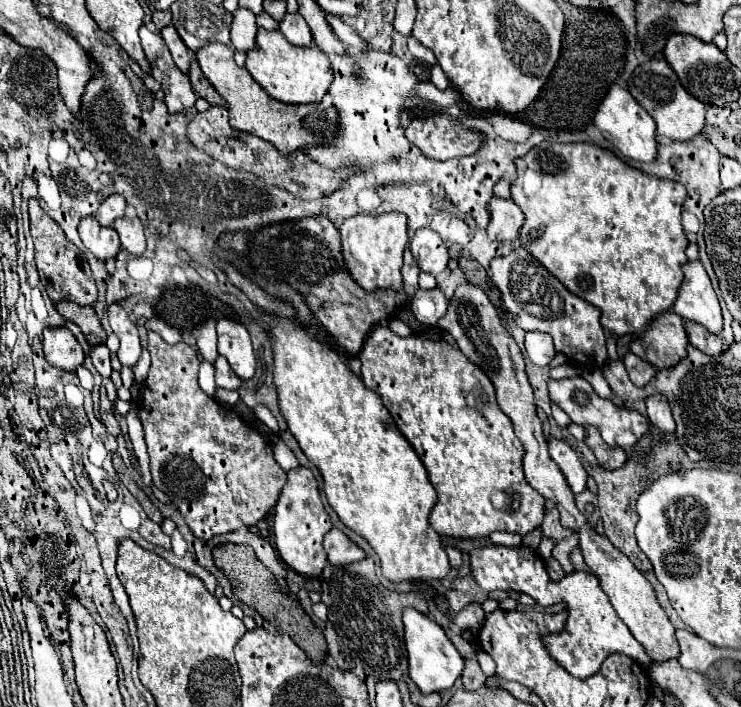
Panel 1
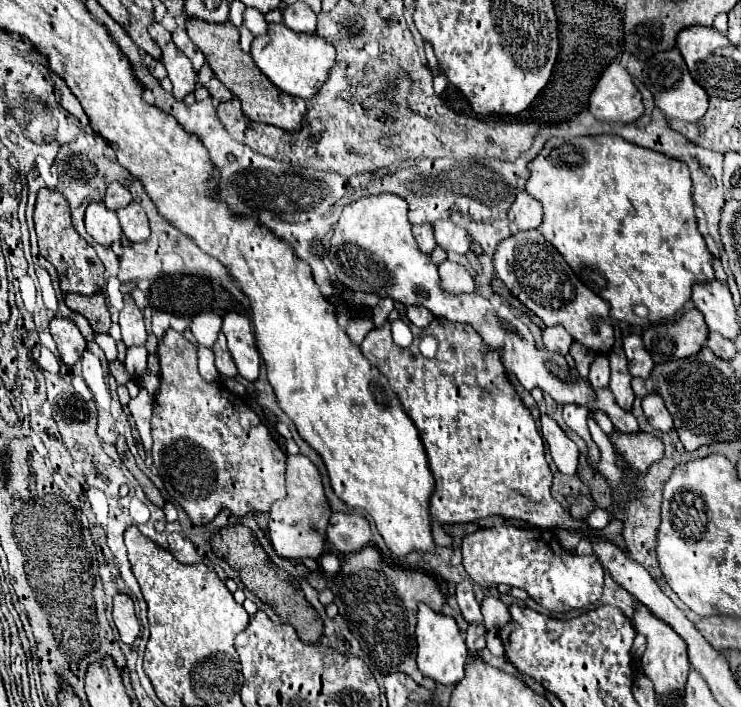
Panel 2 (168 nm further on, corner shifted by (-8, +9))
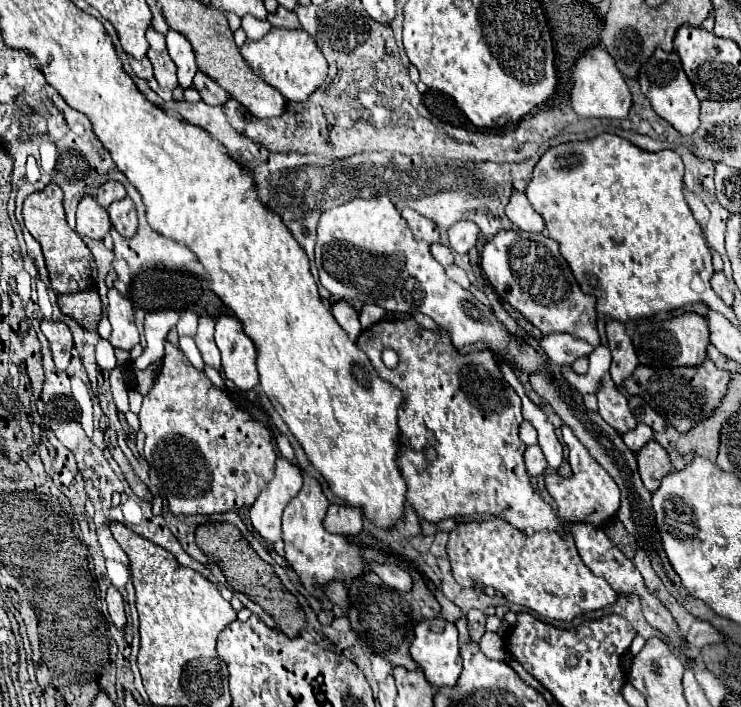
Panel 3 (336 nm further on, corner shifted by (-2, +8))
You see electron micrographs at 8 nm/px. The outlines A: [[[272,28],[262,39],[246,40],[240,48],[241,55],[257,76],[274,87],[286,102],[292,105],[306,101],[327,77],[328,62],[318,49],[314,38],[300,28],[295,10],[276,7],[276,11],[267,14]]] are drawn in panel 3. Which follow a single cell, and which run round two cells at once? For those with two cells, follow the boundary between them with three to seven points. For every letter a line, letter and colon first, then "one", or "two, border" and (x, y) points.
A: two, border (272, 27), (286, 28), (299, 28)

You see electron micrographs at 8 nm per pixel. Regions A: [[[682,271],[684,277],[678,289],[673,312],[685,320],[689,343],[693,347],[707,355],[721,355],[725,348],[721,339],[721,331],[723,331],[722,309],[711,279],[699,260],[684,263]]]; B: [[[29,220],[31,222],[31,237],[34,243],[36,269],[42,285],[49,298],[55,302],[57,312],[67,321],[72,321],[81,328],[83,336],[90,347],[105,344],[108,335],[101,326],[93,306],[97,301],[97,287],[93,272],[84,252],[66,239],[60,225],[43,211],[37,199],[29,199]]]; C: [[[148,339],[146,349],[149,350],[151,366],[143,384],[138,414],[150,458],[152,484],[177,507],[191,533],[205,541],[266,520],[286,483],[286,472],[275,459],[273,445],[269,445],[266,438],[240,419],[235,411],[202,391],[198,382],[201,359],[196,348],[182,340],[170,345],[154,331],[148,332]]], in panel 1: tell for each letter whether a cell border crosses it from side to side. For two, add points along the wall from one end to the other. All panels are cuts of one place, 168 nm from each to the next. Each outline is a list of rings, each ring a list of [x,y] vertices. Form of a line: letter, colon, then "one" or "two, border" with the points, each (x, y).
A: two, border (685, 320), (698, 322), (710, 333), (720, 336)
B: two, border (55, 304), (59, 300), (71, 300), (78, 304), (92, 306)
C: one

